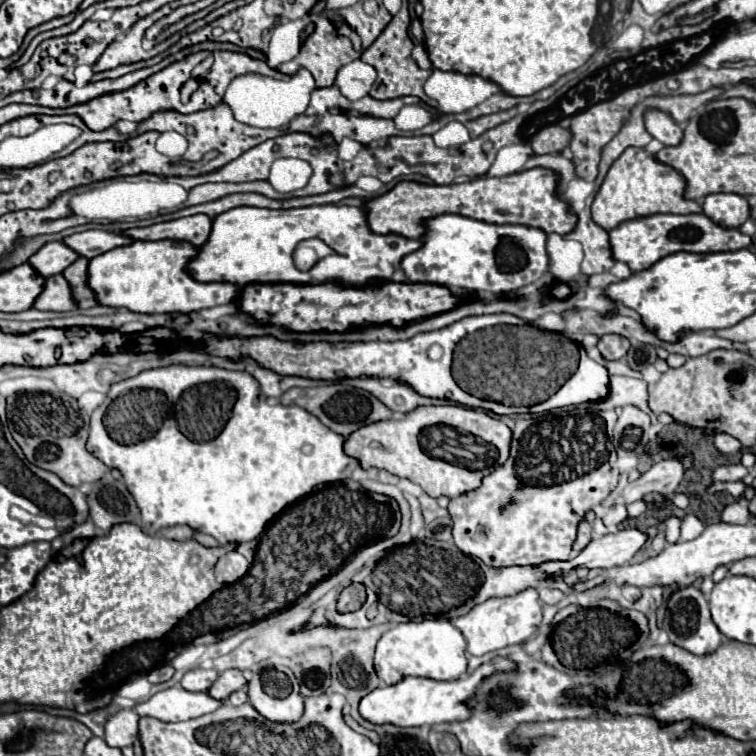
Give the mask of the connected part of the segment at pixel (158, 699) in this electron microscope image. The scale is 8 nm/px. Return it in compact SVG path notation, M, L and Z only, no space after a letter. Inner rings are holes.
M165 689L155 693L151 699L139 703L135 711L141 717L155 717L159 721L187 721L201 715L213 713L223 701L213 699L209 693L191 693L185 689Z

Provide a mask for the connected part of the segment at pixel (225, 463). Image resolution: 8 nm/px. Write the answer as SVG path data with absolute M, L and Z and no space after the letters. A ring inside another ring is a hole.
M171 365L171 367L163 367L163 369L143 371L137 377L131 377L131 379L125 379L125 381L119 381L115 385L111 385L111 391L107 395L111 405L107 407L105 415L103 417L93 417L91 415L91 433L89 433L89 441L87 441L87 451L91 455L95 455L97 459L101 459L107 467L119 469L123 473L127 489L131 491L131 495L135 495L135 501L139 503L139 509L141 509L141 515L143 515L143 519L141 519L143 525L149 525L155 531L157 531L157 527L189 525L193 531L207 533L211 537L215 537L219 543L245 543L245 541L257 539L265 531L267 523L275 515L279 515L287 505L291 505L293 501L311 494L317 486L349 479L351 473L359 467L359 461L355 457L349 457L343 451L345 437L333 433L329 427L319 423L319 419L315 419L315 415L311 415L303 407L297 407L297 405L289 405L289 407L287 405L269 405L261 397L259 389L261 387L259 387L255 377L251 379L251 385L249 385L249 373L227 371L227 369L217 369L217 367Z

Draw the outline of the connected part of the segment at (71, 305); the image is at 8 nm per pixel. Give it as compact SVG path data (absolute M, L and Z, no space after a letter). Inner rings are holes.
M53 275L47 279L47 287L43 289L43 295L35 301L35 309L43 311L75 311L77 301L73 297L73 289L69 281L63 275Z

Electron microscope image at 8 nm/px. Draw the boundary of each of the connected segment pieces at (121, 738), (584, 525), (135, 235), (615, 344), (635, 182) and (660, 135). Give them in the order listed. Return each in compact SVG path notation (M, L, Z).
M123 709L111 715L105 723L105 743L109 747L127 747L139 735L139 715L133 709Z
M587 521L579 523L579 533L577 533L577 541L575 541L575 551L583 551L587 547L587 543L591 541L591 525Z
M191 215L175 221L165 221L149 227L137 227L137 229L127 229L123 231L131 239L141 239L141 241L161 241L161 239L181 239L189 241L195 247L201 247L207 243L213 227L213 217L209 215Z
M603 335L597 343L597 349L601 351L603 359L607 361L617 361L623 359L629 351L629 341L621 335Z
M629 147L607 173L593 205L593 221L603 227L605 231L615 229L617 225L637 219L637 217L649 217L657 213L703 213L703 207L697 201L685 199L685 179L679 171L673 167L657 161L653 153L647 153L645 149Z
M647 111L645 113L645 127L665 147L675 147L683 139L683 129L679 125L675 125L675 121L661 111Z

